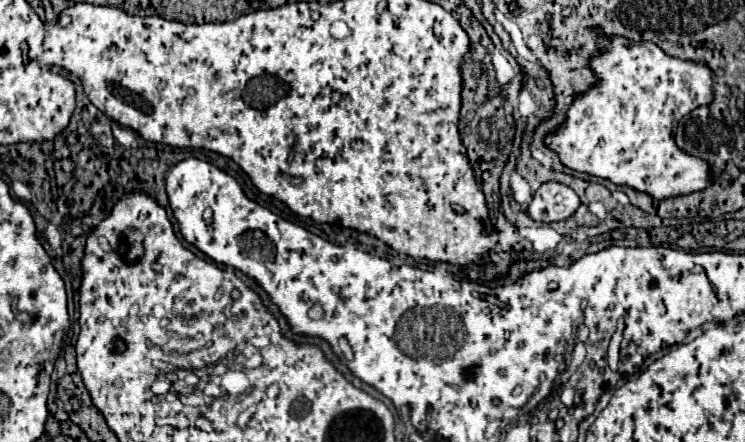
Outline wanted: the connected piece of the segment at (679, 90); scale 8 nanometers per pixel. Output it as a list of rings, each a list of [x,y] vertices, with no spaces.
[[[612,37],[612,47],[602,51],[592,61],[598,85],[586,95],[576,95],[568,109],[566,123],[558,133],[548,135],[546,145],[560,155],[560,161],[574,171],[590,173],[594,177],[610,179],[616,185],[628,185],[638,191],[650,193],[656,199],[668,199],[674,195],[688,195],[708,187],[708,163],[684,155],[674,143],[674,129],[688,111],[712,103],[712,81],[710,69],[694,61],[682,61],[664,55],[654,43],[632,43],[624,37]]]

